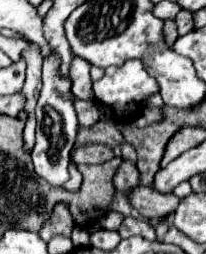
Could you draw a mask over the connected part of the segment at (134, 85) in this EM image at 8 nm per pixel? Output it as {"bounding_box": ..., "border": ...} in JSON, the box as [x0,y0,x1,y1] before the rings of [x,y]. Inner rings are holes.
{"bounding_box":[93,59,159,119],"border":[[[129,59],[121,67],[105,69],[105,75],[93,83],[93,91],[95,99],[113,109],[117,119],[131,119],[125,113],[137,111],[143,99],[159,91],[159,87],[139,59]]]}

